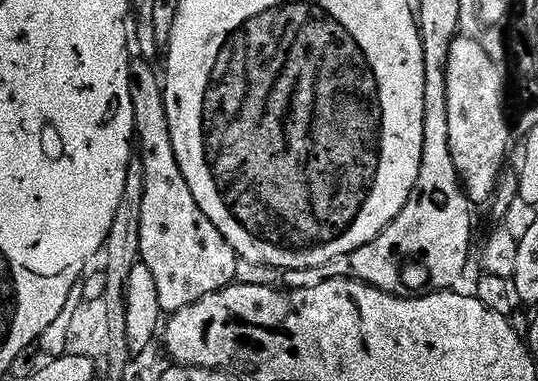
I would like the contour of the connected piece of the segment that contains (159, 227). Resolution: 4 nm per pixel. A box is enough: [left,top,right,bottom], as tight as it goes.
[128,57,238,313]

